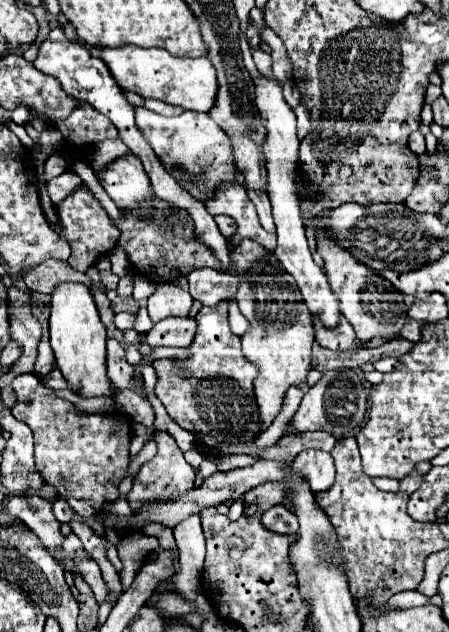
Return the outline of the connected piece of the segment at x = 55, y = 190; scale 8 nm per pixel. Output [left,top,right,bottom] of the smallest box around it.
[46,171,82,205]

